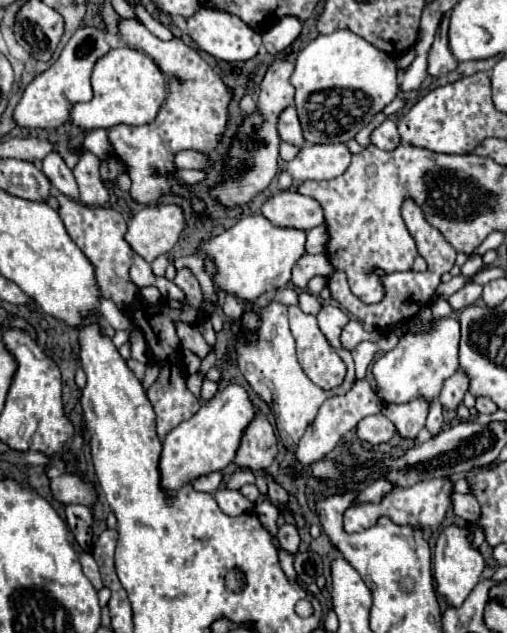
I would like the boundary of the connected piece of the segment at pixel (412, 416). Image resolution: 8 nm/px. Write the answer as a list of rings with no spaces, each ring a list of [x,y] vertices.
[[[421,395],[411,399],[409,403],[387,403],[383,407],[383,415],[391,419],[397,431],[407,439],[415,439],[417,433],[425,427],[427,411],[429,411],[429,401]]]

